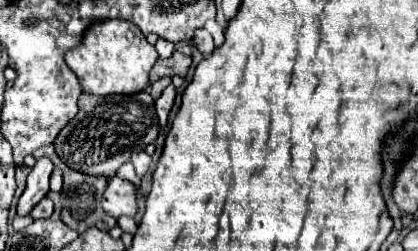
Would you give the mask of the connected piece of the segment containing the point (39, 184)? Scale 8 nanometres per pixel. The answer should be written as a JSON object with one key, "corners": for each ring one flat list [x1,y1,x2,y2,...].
{"corners":[[41,158,35,162,31,168,31,174,27,176,27,188,19,198,17,204,17,214,19,216,29,216,31,210,45,198,49,192,49,176,51,176,53,164,49,158]]}

